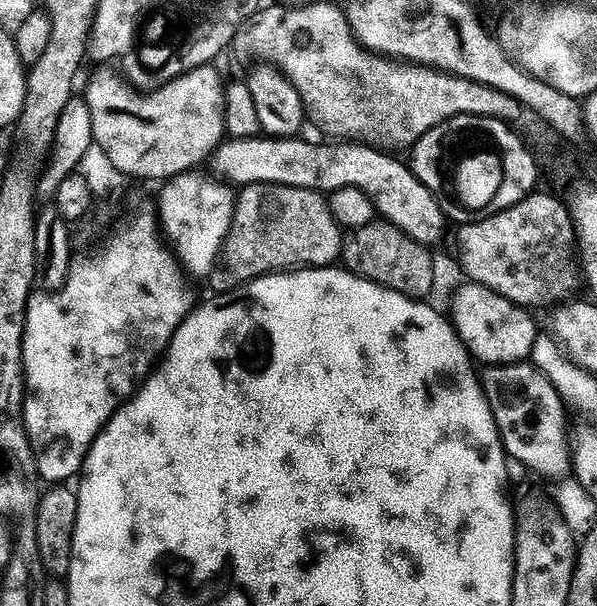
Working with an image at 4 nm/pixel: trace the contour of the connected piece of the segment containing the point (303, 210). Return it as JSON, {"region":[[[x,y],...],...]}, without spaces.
{"region":[[[268,183],[251,184],[242,191],[236,196],[233,226],[223,248],[223,259],[229,263],[229,271],[233,271],[233,275],[251,275],[254,279],[260,279],[262,275],[284,273],[297,268],[331,267],[342,258],[343,228],[332,215],[330,200],[322,192],[298,187],[272,187]]]}

